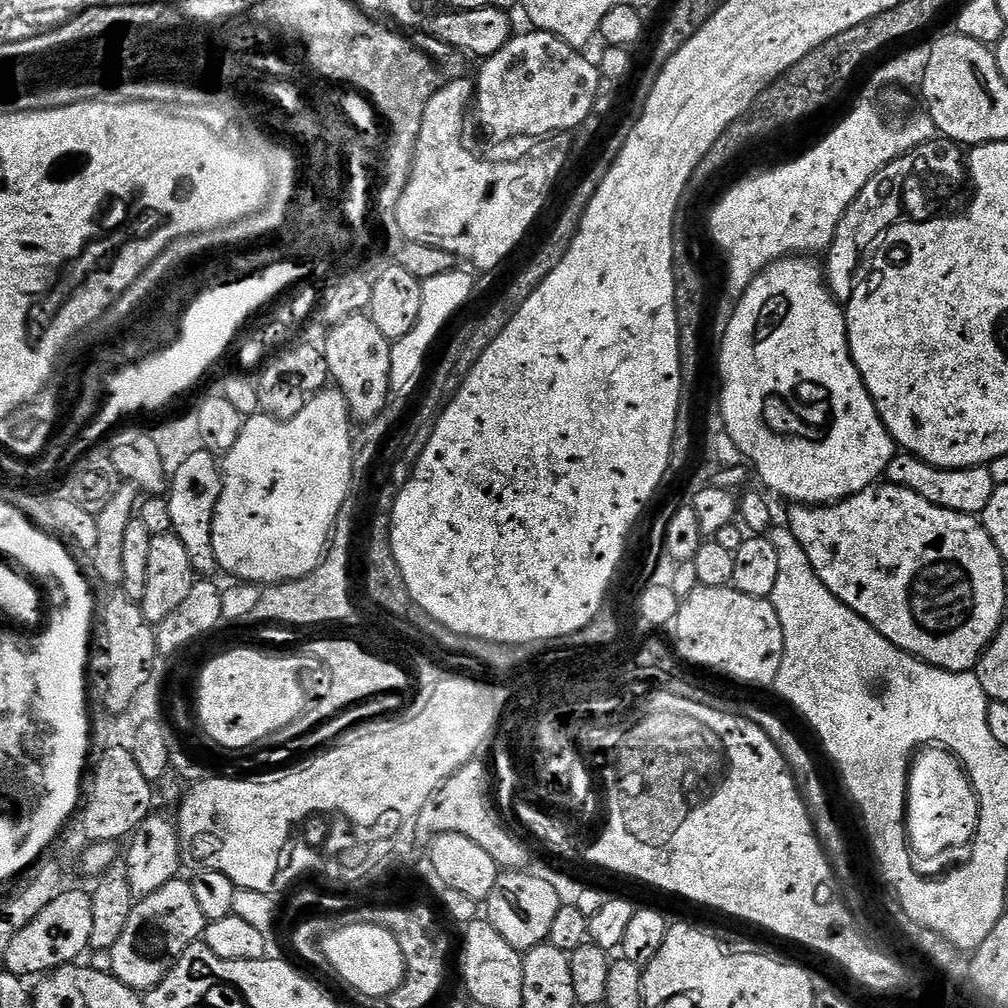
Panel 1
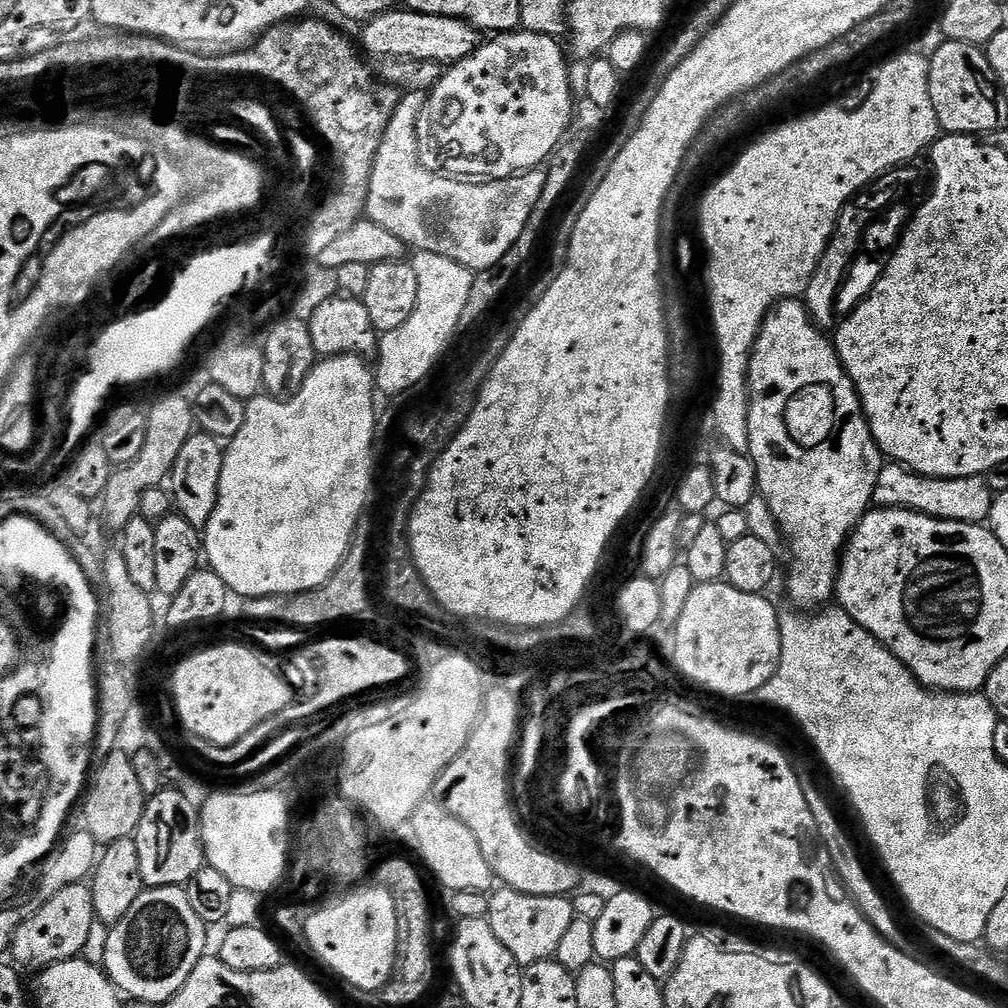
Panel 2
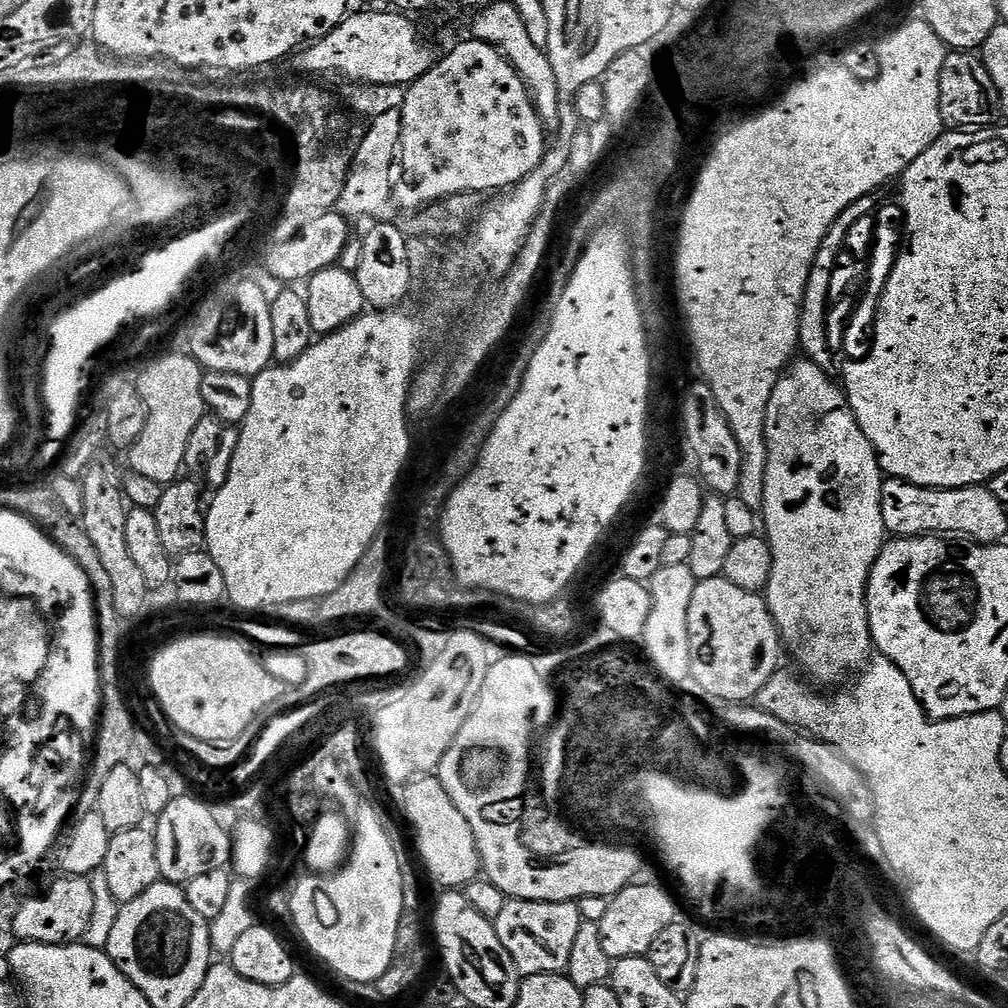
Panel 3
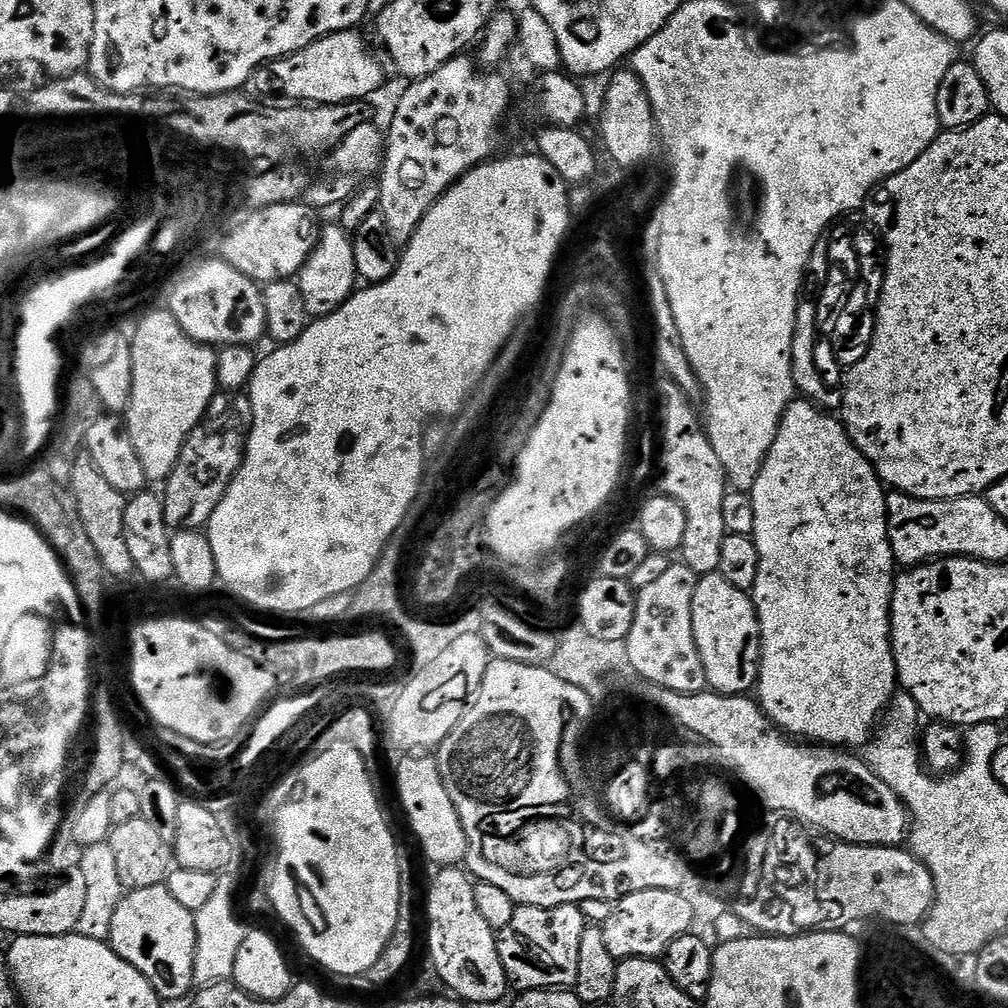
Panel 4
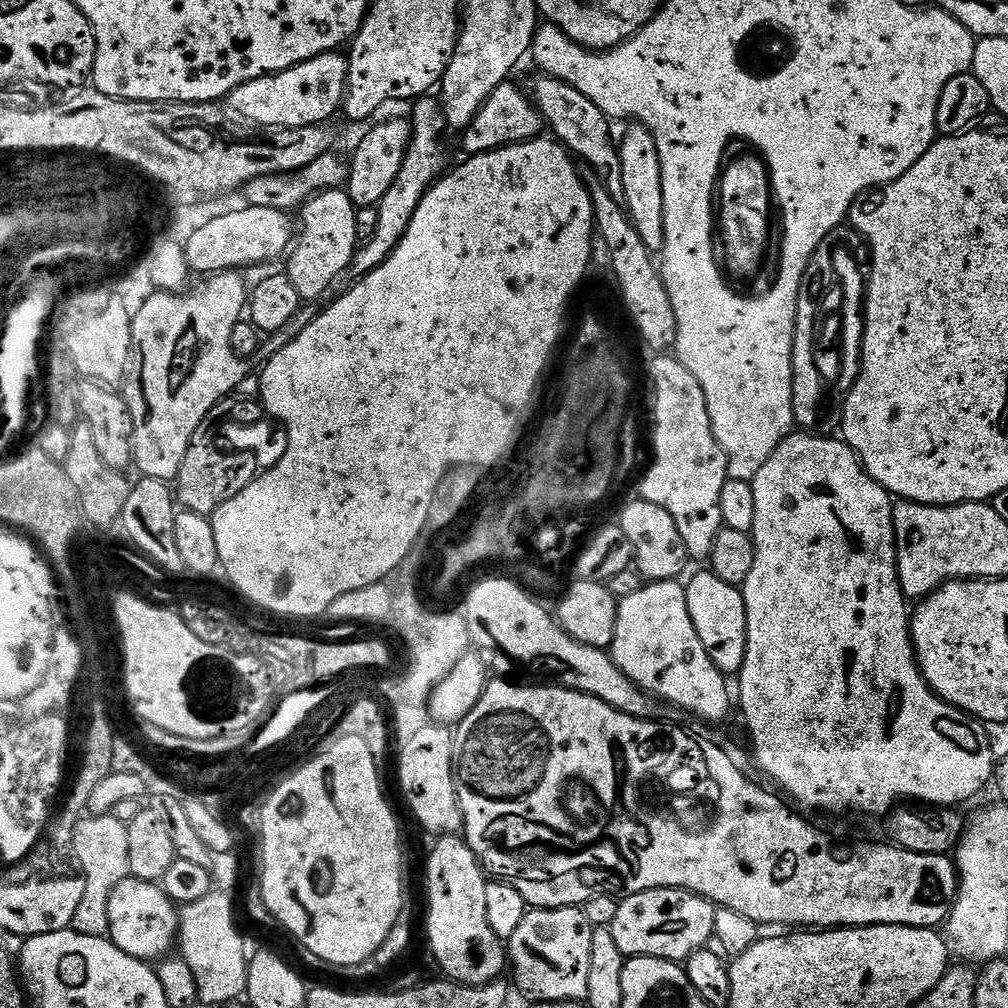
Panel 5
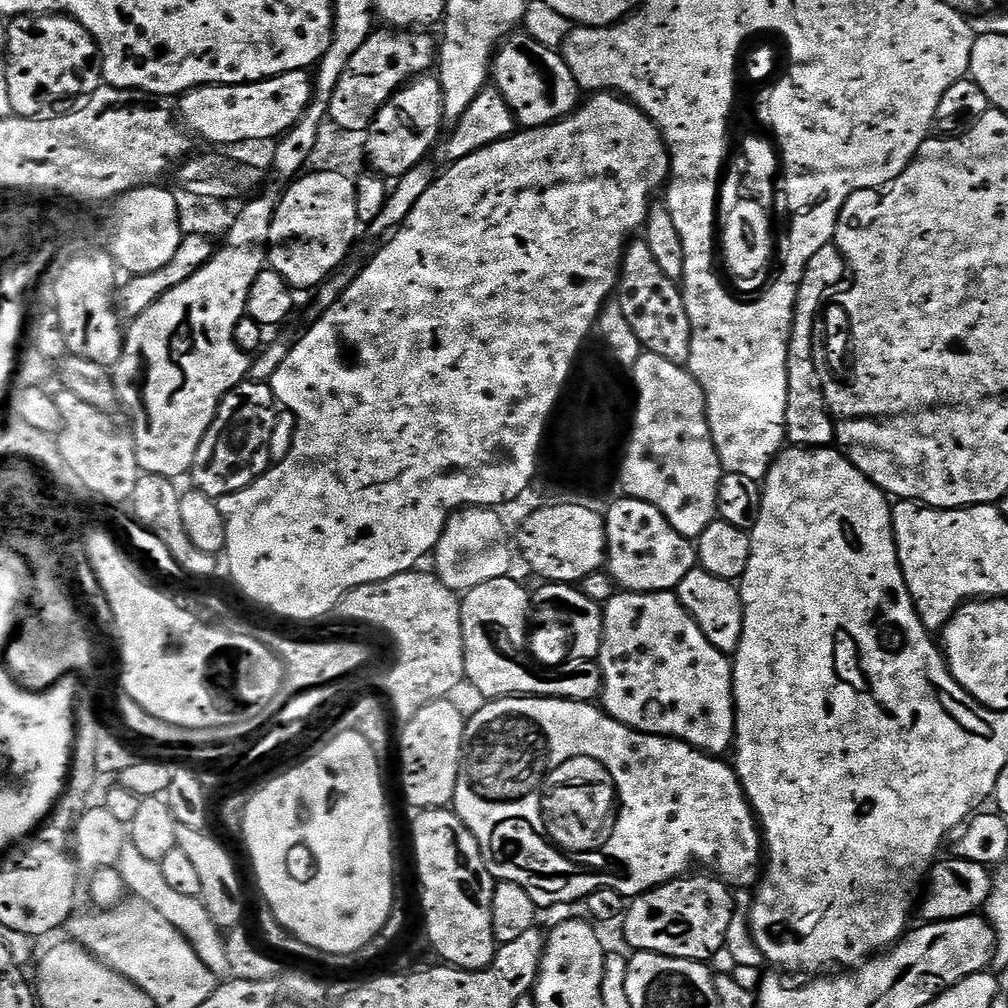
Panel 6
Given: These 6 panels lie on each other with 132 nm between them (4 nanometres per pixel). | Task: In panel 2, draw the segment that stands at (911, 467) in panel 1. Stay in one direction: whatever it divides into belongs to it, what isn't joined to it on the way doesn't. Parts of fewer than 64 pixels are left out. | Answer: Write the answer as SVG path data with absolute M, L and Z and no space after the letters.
M895 462L885 463L878 474L878 482L874 482L872 504L877 508L909 508L939 520L953 520L967 524L984 524L991 517L994 494L990 490L984 476L967 476L966 478L934 478L933 476L920 476L909 468Z

